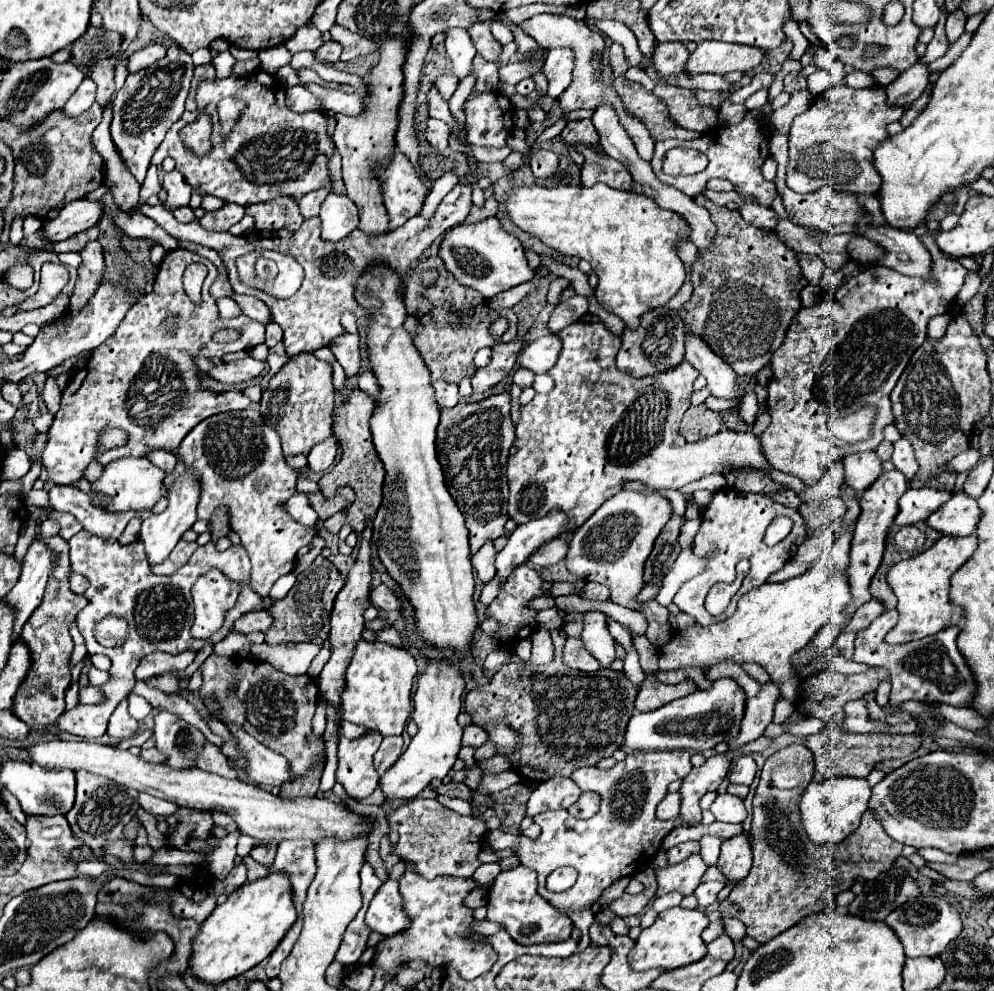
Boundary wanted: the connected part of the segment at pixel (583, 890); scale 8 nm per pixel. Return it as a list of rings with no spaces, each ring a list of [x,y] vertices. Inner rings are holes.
[[[684,749],[674,751],[636,751],[628,753],[624,761],[616,763],[610,769],[598,767],[578,767],[570,779],[582,791],[594,791],[602,797],[600,809],[590,819],[576,819],[568,811],[548,811],[534,815],[534,823],[542,827],[542,835],[536,841],[526,837],[516,837],[500,829],[488,831],[486,841],[494,851],[516,847],[520,863],[532,867],[538,873],[538,893],[552,903],[558,911],[566,909],[584,909],[594,903],[606,887],[610,887],[620,877],[640,871],[640,867],[650,865],[654,855],[660,851],[662,839],[676,827],[688,827],[682,819],[660,821],[656,819],[656,807],[666,797],[668,785],[692,769],[690,753]],[[570,865],[578,871],[578,881],[560,893],[546,889],[546,877],[562,867]]]

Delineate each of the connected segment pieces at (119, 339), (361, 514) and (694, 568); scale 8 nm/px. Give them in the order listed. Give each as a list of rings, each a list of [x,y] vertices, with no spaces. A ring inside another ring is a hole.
[[[172,249],[158,265],[154,279],[154,291],[144,295],[122,319],[116,333],[106,339],[80,371],[70,375],[66,389],[62,391],[60,411],[48,429],[48,441],[42,451],[42,465],[48,477],[56,485],[70,485],[82,477],[86,465],[94,459],[94,447],[98,435],[106,427],[120,427],[130,433],[126,447],[110,449],[98,455],[98,463],[106,465],[120,457],[146,457],[152,449],[174,451],[180,441],[204,419],[224,413],[240,411],[250,405],[244,393],[212,393],[200,389],[196,377],[194,357],[222,357],[232,351],[252,349],[264,343],[264,325],[240,315],[232,317],[234,325],[242,329],[242,337],[234,343],[214,343],[212,333],[230,327],[230,319],[218,313],[216,301],[210,295],[210,285],[216,279],[216,267],[212,261],[184,251]],[[190,263],[204,263],[208,275],[202,285],[202,303],[196,305],[184,291],[182,277]],[[168,317],[178,317],[178,323],[164,325]]]
[[[354,389],[350,393],[350,397],[342,401],[342,405],[334,407],[334,413],[332,413],[332,421],[334,421],[332,431],[336,433],[338,443],[342,447],[342,459],[340,459],[340,463],[334,465],[334,469],[330,473],[326,473],[318,481],[318,485],[320,485],[322,495],[326,495],[326,497],[334,497],[338,487],[342,487],[342,485],[350,485],[356,493],[356,501],[346,509],[346,513],[338,513],[322,523],[324,529],[334,535],[342,529],[342,525],[350,525],[354,533],[360,533],[364,529],[366,519],[372,519],[382,503],[384,467],[382,467],[382,461],[378,459],[378,453],[374,451],[374,443],[372,443],[372,435],[370,435],[370,427],[368,427],[370,415],[374,411],[374,403],[376,401],[370,395],[366,395],[360,389]]]
[[[684,549],[684,551],[678,555],[676,563],[672,565],[672,571],[666,575],[664,585],[662,585],[656,601],[658,601],[660,605],[670,605],[670,603],[672,603],[672,597],[676,595],[676,591],[680,589],[680,585],[682,585],[686,579],[698,575],[698,571],[704,567],[704,563],[706,563],[706,561],[704,561],[704,559],[698,559],[698,555],[692,553],[692,549]]]

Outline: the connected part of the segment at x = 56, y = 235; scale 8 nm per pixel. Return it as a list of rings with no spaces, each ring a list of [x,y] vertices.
[[[76,199],[74,203],[68,203],[66,207],[62,207],[56,219],[44,221],[42,229],[44,229],[46,239],[56,243],[56,241],[64,241],[72,237],[74,233],[80,233],[88,227],[98,225],[100,215],[102,215],[102,203]]]

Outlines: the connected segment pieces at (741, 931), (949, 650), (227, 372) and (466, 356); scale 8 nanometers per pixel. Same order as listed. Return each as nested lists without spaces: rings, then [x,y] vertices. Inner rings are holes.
[[[724,919],[724,931],[734,941],[742,941],[744,935],[746,935],[746,927],[740,921],[736,921],[736,919]]]
[[[886,611],[878,619],[874,619],[864,631],[856,635],[856,649],[852,655],[852,661],[866,663],[874,667],[886,667],[892,677],[892,693],[890,693],[890,705],[898,707],[904,701],[926,701],[934,699],[946,705],[954,707],[966,707],[974,693],[974,679],[970,675],[970,669],[966,669],[966,663],[956,647],[958,627],[946,627],[926,639],[906,643],[906,645],[888,645],[884,643],[884,635],[896,625],[898,613]]]
[[[246,357],[242,361],[232,361],[232,363],[220,363],[214,365],[208,375],[220,383],[226,385],[234,385],[234,383],[242,383],[242,381],[252,381],[256,379],[264,369],[262,361],[256,361],[252,357]]]
[[[440,255],[434,257],[422,257],[416,267],[410,271],[408,281],[406,281],[406,307],[408,313],[414,315],[420,323],[418,331],[416,331],[416,345],[420,347],[420,353],[428,365],[428,369],[432,371],[432,381],[436,379],[444,379],[448,383],[460,383],[460,379],[464,377],[474,377],[476,367],[474,367],[474,355],[478,349],[482,347],[492,347],[496,343],[496,339],[490,335],[488,327],[496,317],[506,317],[510,321],[508,331],[502,335],[502,343],[510,343],[516,339],[516,323],[518,317],[512,309],[500,309],[494,311],[490,309],[488,301],[482,299],[482,295],[474,289],[462,287],[452,275],[450,271],[444,267],[444,261],[440,259]],[[428,267],[436,267],[440,277],[432,287],[422,287],[420,285],[420,273]]]

